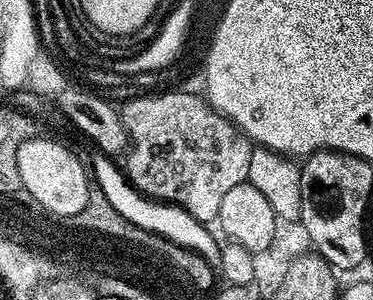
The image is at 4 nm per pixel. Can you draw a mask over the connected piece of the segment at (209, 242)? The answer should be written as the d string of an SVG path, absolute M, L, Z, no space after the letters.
M95 148L89 149L89 154L86 154L87 161L94 164L94 172L98 184L102 188L102 192L106 192L106 200L110 200L110 204L114 204L114 208L118 208L118 212L122 212L122 216L128 222L133 222L136 226L142 227L144 230L149 230L150 233L156 233L164 238L168 238L174 245L185 246L193 255L201 254L206 261L212 265L212 268L218 268L222 264L222 252L220 251L221 243L216 242L217 235L211 234L209 227L203 222L194 220L194 216L190 216L190 212L186 212L181 206L173 206L167 202L158 202L154 198L149 198L146 194L141 194L131 182L128 181L125 171L120 170L115 166L113 155L104 153L103 150Z

